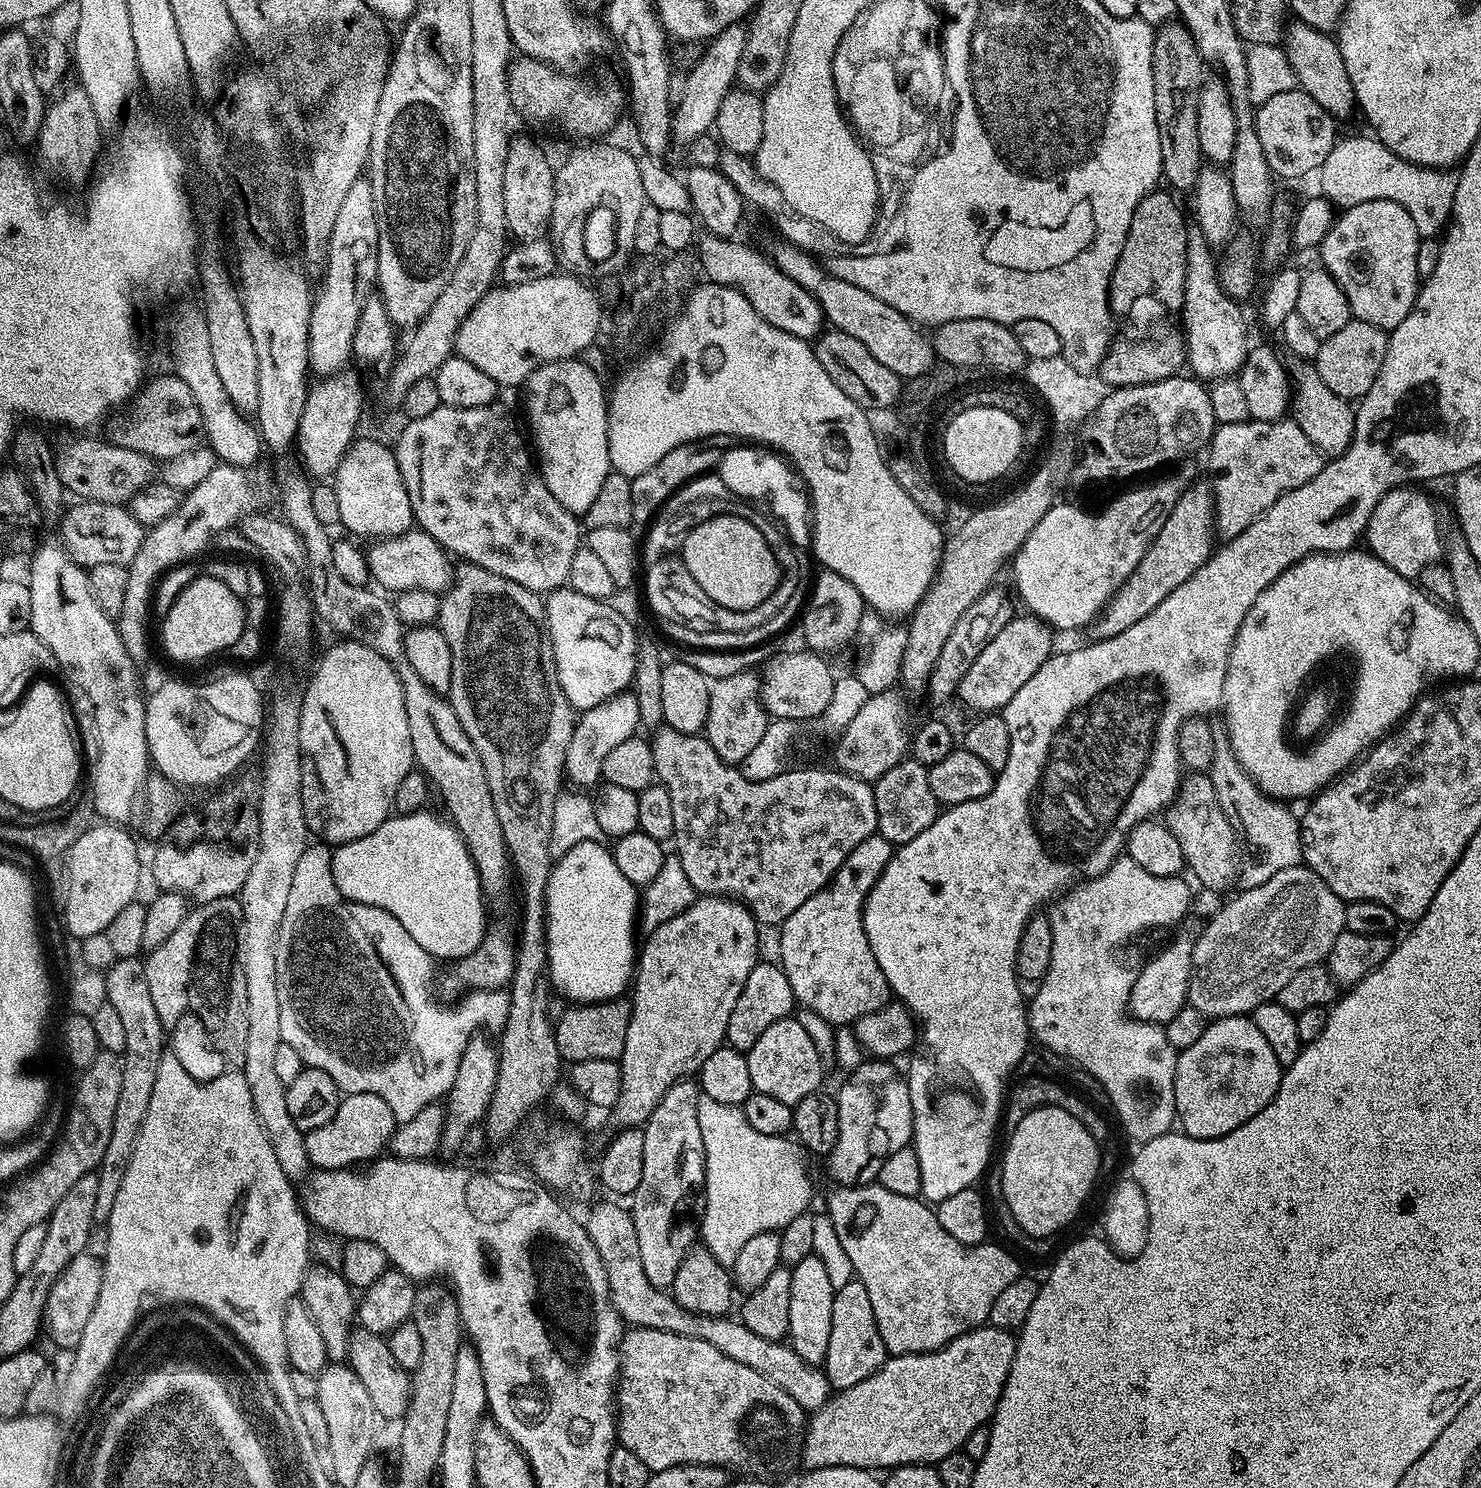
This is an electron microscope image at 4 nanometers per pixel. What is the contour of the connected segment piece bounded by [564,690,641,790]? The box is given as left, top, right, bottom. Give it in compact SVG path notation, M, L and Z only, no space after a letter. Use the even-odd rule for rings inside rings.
M631 690L619 692L618 695L611 696L606 702L593 708L583 709L570 738L570 746L566 746L564 775L567 783L580 790L588 790L588 787L591 789L599 785L602 780L602 762L606 762L606 754L610 754L610 750L626 742L626 738L637 735L640 727L638 702Z

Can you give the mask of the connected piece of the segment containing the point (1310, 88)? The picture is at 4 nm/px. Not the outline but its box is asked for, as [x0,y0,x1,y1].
[1282,22,1357,118]

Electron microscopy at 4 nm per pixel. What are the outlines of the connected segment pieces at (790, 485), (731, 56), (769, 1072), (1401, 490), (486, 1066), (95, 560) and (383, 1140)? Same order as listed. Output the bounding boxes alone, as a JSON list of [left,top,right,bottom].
[[718,446,811,548],[672,23,748,146],[747,1018,826,1106],[1366,486,1446,578],[439,1034,500,1158],[58,500,146,569],[304,1092,396,1170]]

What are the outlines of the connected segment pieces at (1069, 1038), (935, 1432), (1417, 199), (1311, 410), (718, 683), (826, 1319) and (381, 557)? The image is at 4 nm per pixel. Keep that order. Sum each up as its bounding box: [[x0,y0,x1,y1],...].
[[1028,854,1188,1145],[800,1326,1016,1470],[1318,135,1458,238],[1286,358,1356,457],[703,670,770,765],[786,1254,836,1366],[366,530,454,594]]

